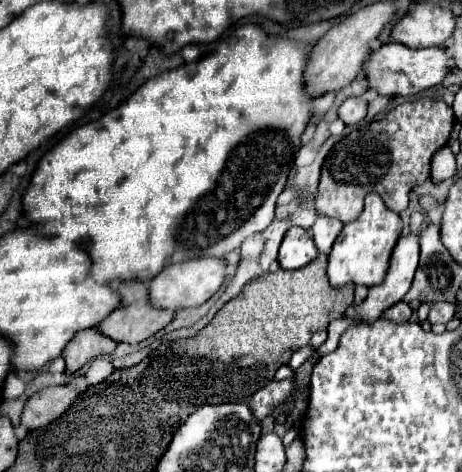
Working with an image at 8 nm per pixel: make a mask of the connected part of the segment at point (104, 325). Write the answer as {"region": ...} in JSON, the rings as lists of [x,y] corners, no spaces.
{"region":[[[116,282],[116,284],[112,284],[112,288],[118,292],[122,302],[112,314],[108,314],[108,318],[104,318],[102,322],[96,324],[96,330],[100,330],[100,334],[112,338],[114,342],[138,344],[138,342],[150,338],[152,334],[156,334],[158,330],[162,330],[166,324],[172,322],[174,312],[158,310],[158,308],[150,306],[150,302],[148,302],[148,284],[146,282]]]}

